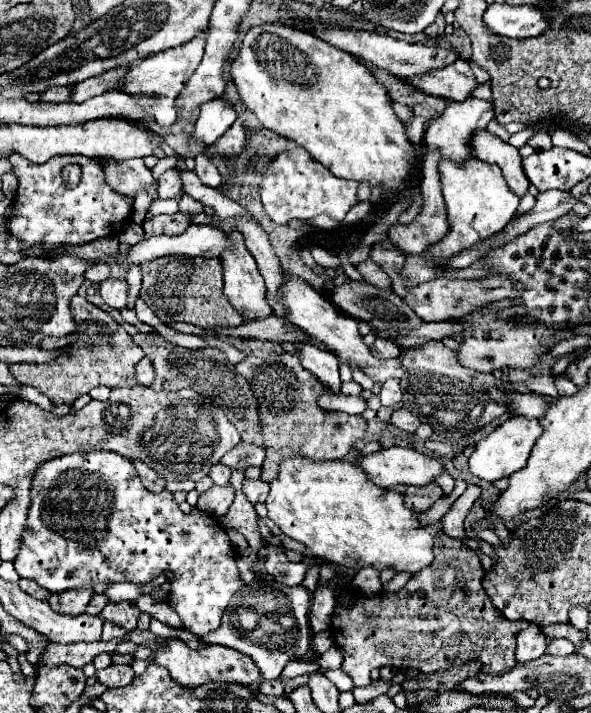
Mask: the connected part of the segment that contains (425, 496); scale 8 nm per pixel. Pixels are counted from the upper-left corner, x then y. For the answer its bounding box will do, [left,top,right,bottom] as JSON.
[404,484,442,512]

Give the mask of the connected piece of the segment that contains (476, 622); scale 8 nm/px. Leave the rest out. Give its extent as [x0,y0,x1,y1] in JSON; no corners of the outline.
[332,536,526,686]

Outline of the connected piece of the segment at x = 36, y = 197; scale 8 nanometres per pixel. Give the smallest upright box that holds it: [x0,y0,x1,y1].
[6,154,132,256]

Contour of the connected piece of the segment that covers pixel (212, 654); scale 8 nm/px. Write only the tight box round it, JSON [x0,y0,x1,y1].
[154,640,260,688]

